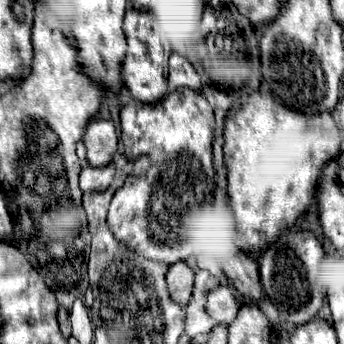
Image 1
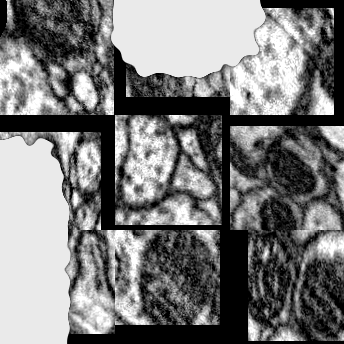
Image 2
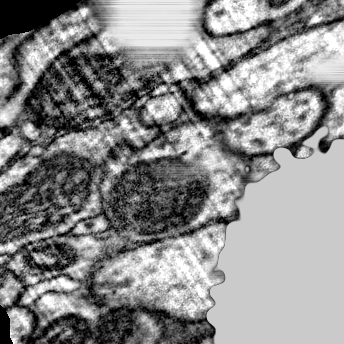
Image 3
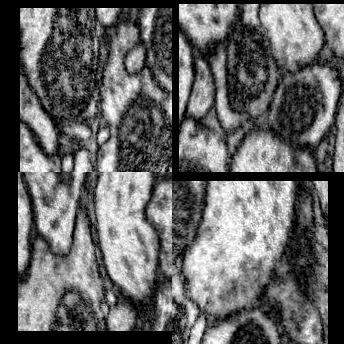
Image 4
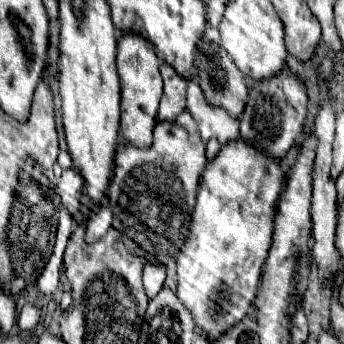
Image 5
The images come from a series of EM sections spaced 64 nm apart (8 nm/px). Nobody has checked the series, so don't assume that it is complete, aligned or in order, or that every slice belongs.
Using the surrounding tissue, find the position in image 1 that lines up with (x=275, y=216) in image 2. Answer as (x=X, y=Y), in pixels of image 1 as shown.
(x=271, y=334)

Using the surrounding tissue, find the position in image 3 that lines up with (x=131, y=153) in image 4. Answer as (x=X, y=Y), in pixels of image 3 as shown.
(x=36, y=183)

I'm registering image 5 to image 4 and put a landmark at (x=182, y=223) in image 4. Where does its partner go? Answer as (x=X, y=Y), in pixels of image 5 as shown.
(x=182, y=226)

